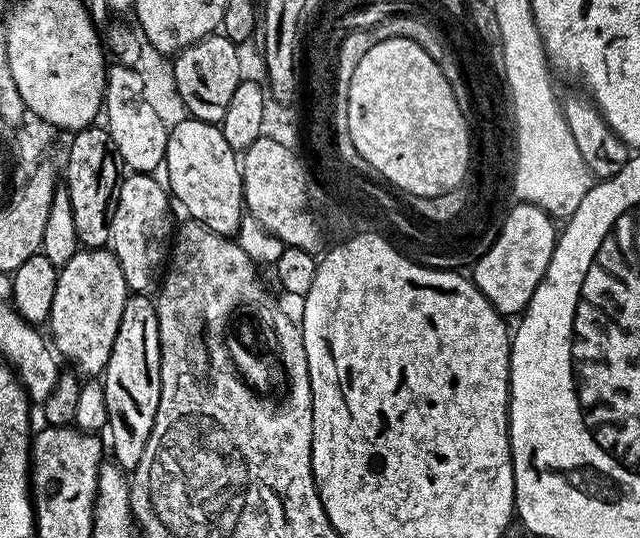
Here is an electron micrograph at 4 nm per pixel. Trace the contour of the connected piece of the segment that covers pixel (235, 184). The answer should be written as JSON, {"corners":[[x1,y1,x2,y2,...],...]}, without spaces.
{"corners":[[185,116,177,127,168,131,163,173,169,177,168,189,172,197,181,201,181,206,193,218,201,218,201,222,216,236,233,236,241,226,240,214,246,209,244,200,244,185,241,183,241,163,238,151,227,144,220,125,211,122,201,122,198,118]]}

